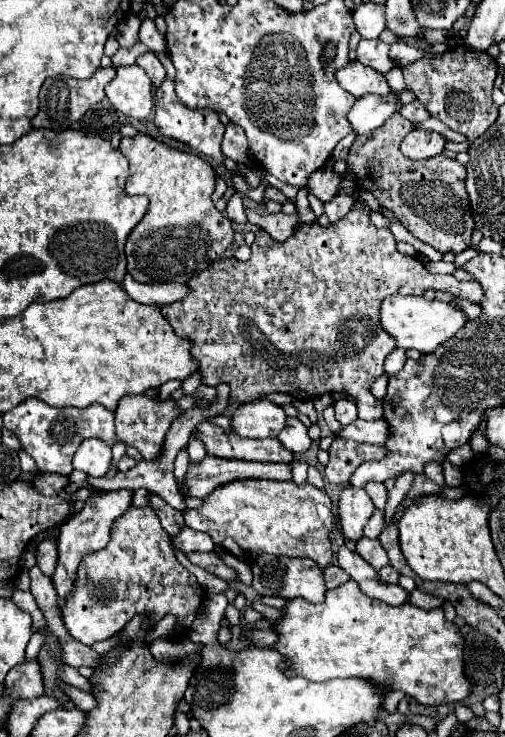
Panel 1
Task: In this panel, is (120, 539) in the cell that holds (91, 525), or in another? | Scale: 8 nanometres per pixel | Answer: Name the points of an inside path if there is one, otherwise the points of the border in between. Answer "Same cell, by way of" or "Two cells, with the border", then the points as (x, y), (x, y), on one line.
Two cells, with the border (75, 578), (81, 560), (86, 555), (102, 550), (107, 546), (116, 521), (119, 521), (121, 516), (124, 516), (132, 506)

